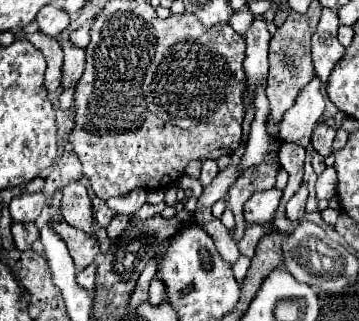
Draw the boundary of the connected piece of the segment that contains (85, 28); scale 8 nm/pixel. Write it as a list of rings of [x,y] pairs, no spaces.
[[[91,21],[83,23],[83,25],[81,25],[77,31],[73,31],[73,33],[71,33],[71,37],[69,37],[71,45],[85,49],[85,45],[89,43],[89,27],[91,27]]]

